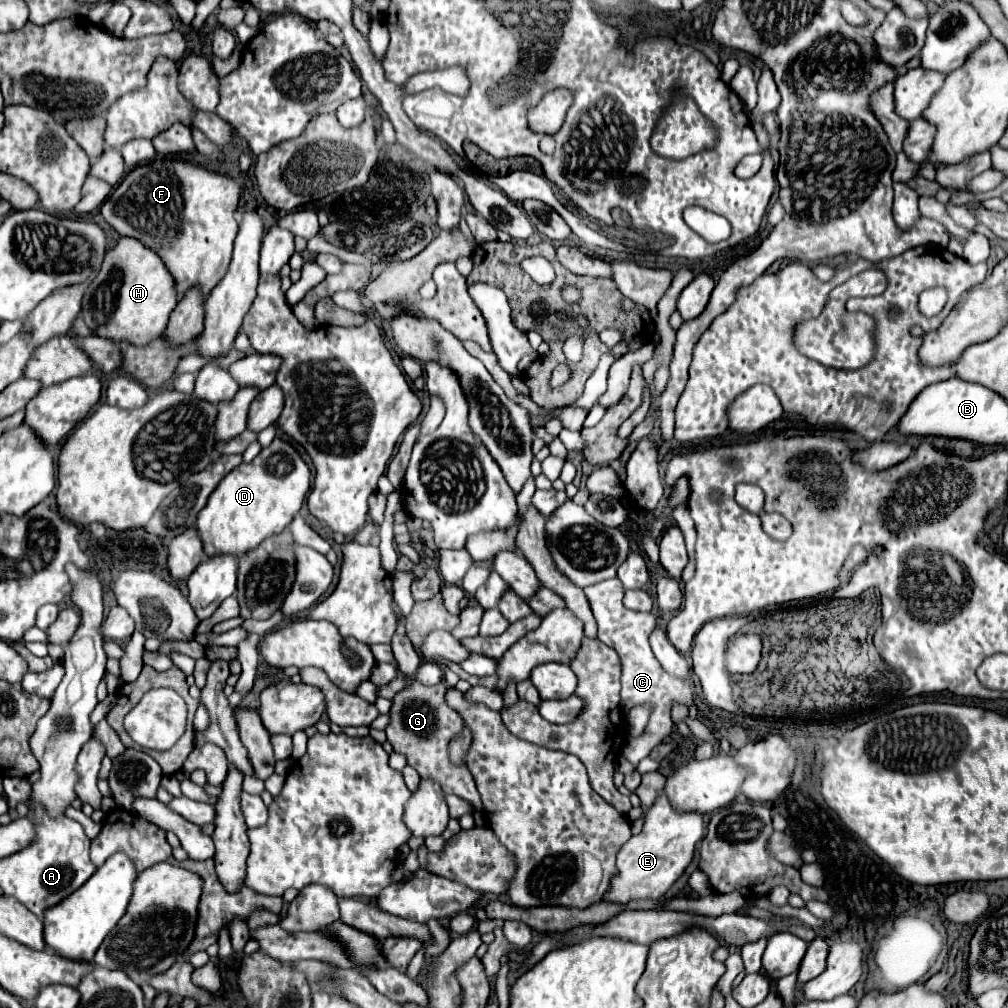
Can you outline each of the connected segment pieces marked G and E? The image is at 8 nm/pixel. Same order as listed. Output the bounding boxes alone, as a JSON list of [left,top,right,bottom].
[[386,682,482,810],[602,794,704,906]]

